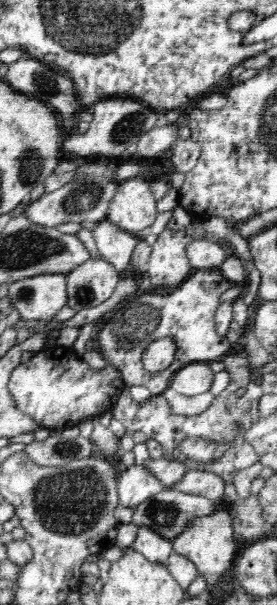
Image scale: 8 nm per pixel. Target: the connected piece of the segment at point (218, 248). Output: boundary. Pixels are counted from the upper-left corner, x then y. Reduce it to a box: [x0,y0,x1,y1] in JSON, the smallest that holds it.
[186,239,226,270]

